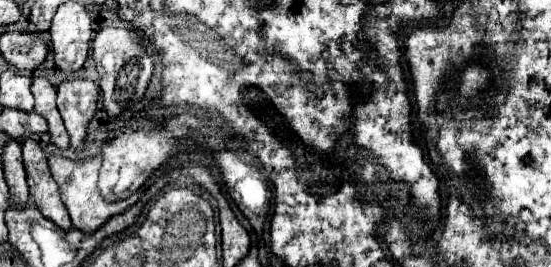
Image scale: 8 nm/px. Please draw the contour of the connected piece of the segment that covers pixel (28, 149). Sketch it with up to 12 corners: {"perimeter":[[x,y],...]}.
{"perimeter":[[25,139],[23,165],[39,211],[71,229],[43,149]]}

